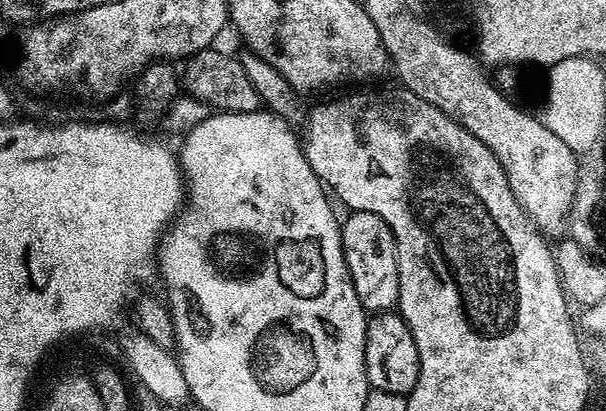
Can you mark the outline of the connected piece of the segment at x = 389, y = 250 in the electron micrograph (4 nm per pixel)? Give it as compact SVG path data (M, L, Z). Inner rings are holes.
M351 211L348 218L341 223L340 237L343 246L344 260L347 262L351 282L358 294L359 302L365 311L375 314L380 311L389 311L398 301L398 268L396 256L396 239L386 222L370 211Z

